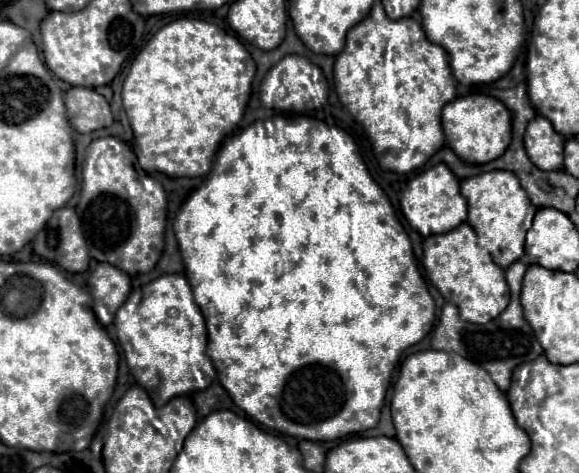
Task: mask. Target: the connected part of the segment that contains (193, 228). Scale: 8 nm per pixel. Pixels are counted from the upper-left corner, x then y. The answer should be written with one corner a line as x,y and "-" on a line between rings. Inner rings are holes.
279,115
254,121
242,133
232,135
222,143
212,171
204,183
188,195
178,211
174,233
186,265
186,279
190,281
194,299
206,319
210,339
206,353
214,363
221,385
251,420
264,429
310,441
334,441
376,427
392,371
402,351
430,333
436,319
436,305
418,269
404,227
396,221
386,193
370,177
358,146
349,134
339,127
302,115

